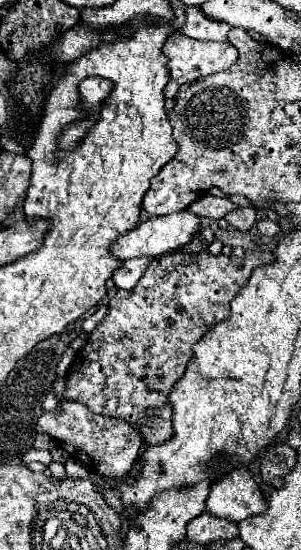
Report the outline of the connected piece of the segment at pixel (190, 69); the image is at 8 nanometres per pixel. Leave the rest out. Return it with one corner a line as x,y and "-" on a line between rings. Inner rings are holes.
173,31
173,35
169,35
169,39
165,41
163,55
169,59
167,67
171,73
171,79
163,91
167,99
173,99
183,83
195,81
203,75
213,75
213,73
225,71
237,61
237,49
229,41
195,41
191,37
185,37
179,31

